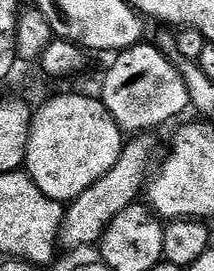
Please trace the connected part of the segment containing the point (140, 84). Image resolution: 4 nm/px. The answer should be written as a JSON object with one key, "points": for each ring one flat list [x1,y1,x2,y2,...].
{"points":[[140,42,135,47,129,47,127,51,121,52,115,58,118,60,111,65,110,72,107,73,106,80,102,83,102,92,100,92,102,103,126,133,138,133,141,132,138,131,141,127,154,127,157,123,166,123,169,119,184,114,190,107,188,89,180,77,177,66,157,46,149,47,148,43]]}

